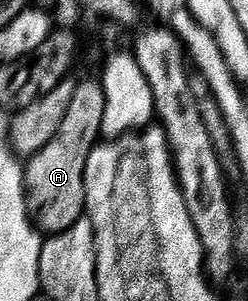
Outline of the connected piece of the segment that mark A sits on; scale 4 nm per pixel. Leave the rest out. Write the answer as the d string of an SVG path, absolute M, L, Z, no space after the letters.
M95 79L84 80L72 88L70 106L52 142L27 161L24 187L28 197L28 214L41 233L65 232L85 215L86 186L84 171L92 149L101 139L102 118L106 110L103 86Z

